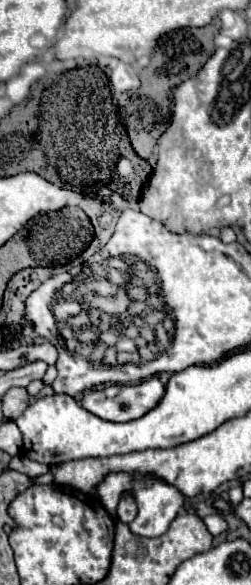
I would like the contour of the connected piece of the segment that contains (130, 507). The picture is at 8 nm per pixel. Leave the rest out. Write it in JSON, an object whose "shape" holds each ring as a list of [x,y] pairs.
{"shape":[[[122,497],[120,503],[118,503],[118,509],[116,509],[118,519],[122,523],[130,523],[130,521],[134,521],[136,513],[138,513],[138,505],[136,505],[134,497]]]}

